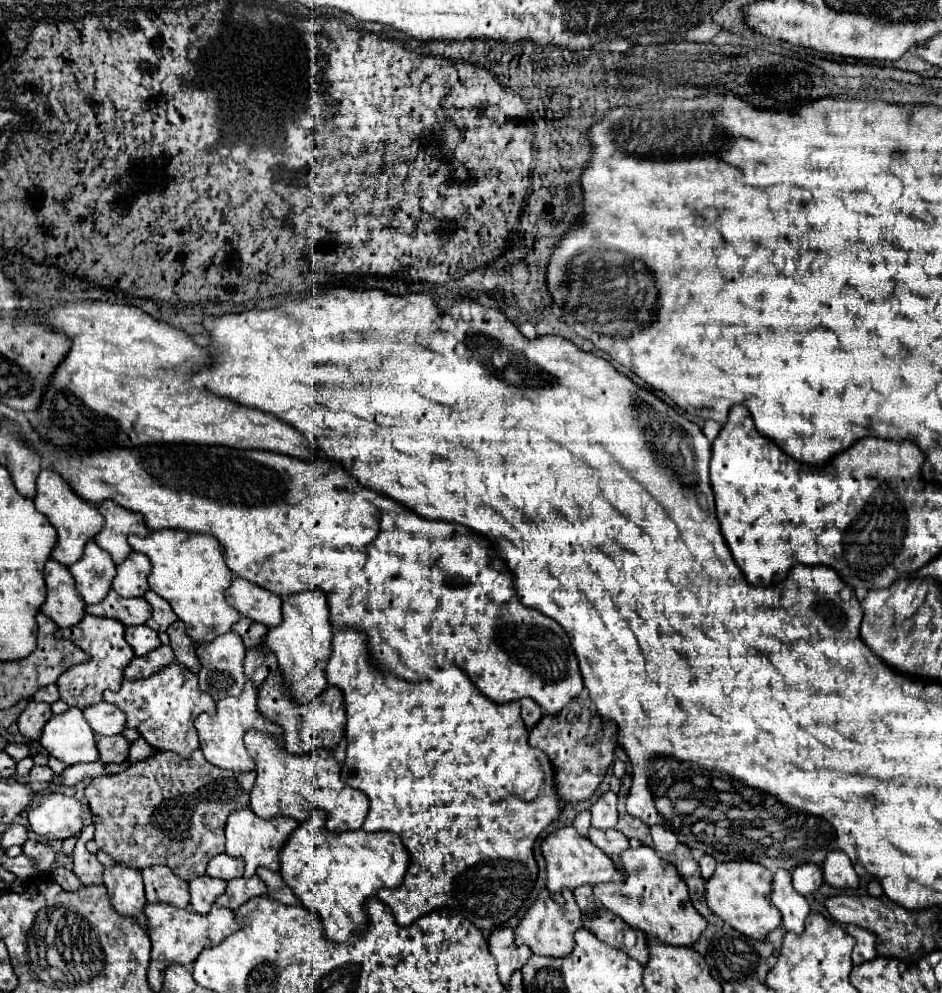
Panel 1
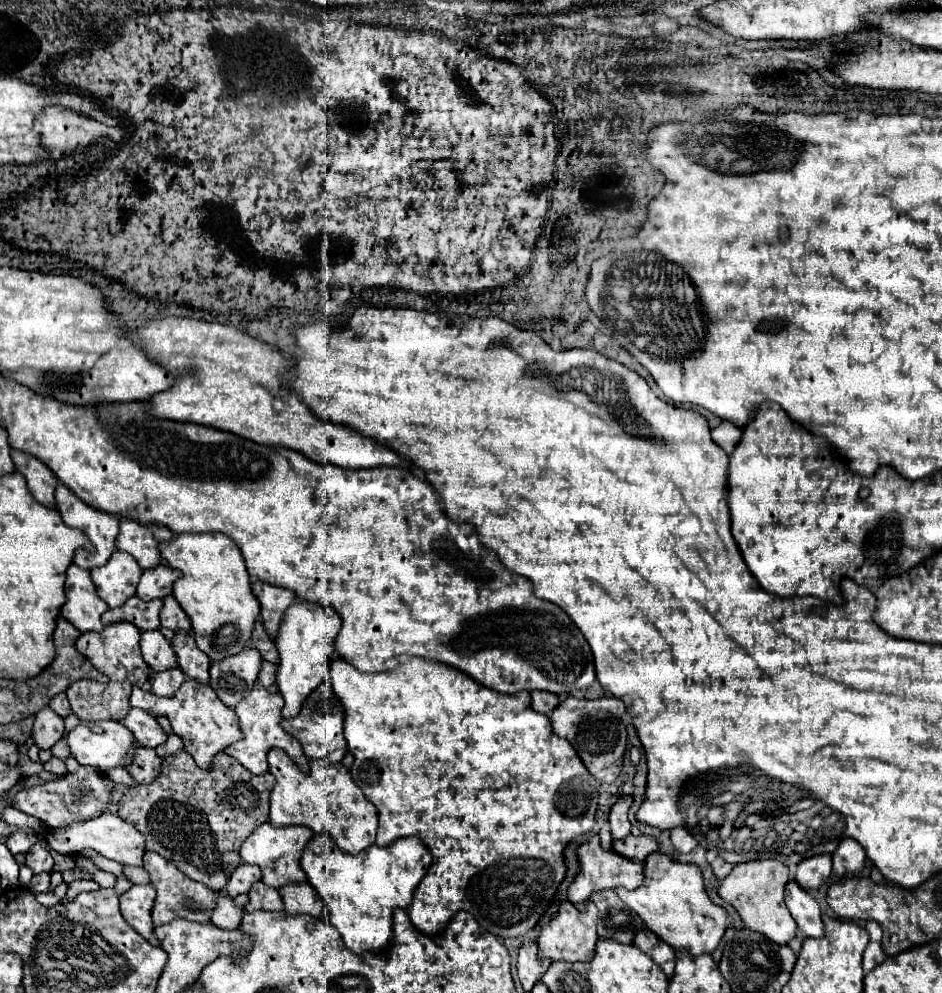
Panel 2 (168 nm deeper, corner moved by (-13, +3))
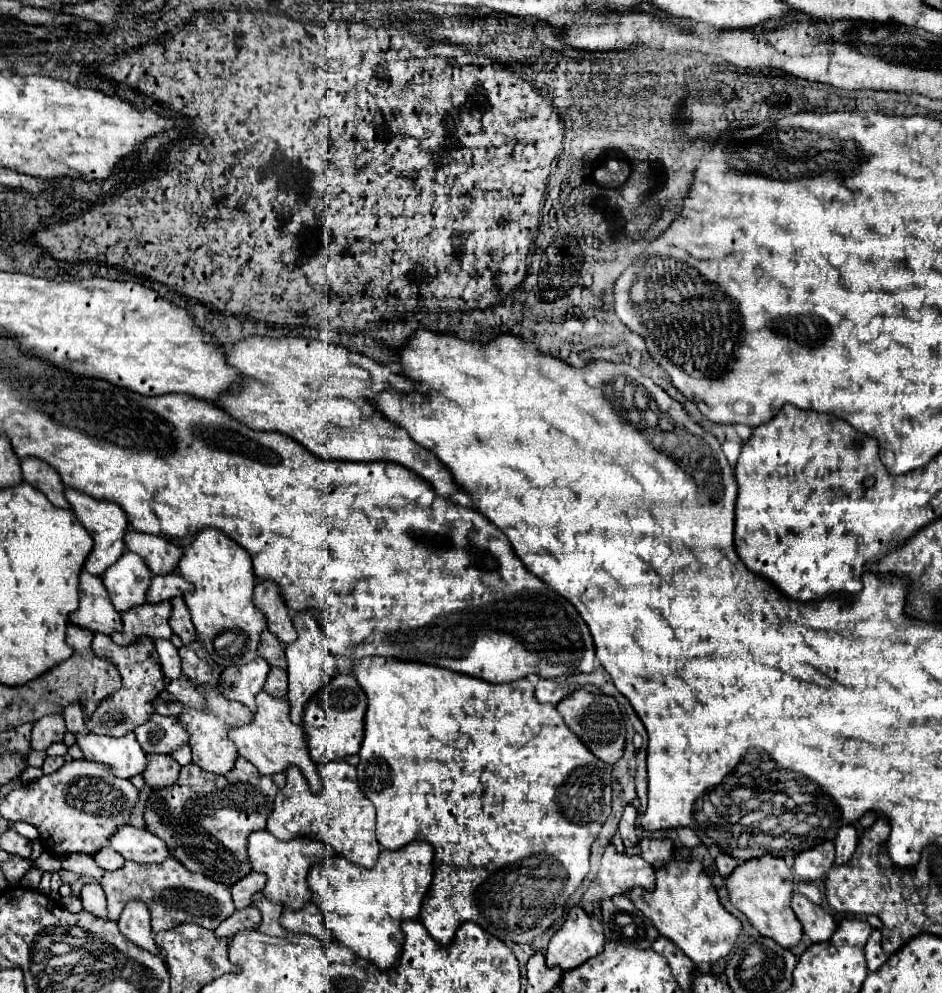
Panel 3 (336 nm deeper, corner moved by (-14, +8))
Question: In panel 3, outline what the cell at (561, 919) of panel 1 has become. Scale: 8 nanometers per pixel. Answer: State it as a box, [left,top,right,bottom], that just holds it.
[546,906,604,972]

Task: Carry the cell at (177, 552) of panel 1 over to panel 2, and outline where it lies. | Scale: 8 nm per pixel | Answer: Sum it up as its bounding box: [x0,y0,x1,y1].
[159,533,259,661]

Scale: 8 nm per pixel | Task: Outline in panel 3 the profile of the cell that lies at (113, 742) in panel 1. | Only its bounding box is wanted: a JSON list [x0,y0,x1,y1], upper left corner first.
[144,754,180,788]

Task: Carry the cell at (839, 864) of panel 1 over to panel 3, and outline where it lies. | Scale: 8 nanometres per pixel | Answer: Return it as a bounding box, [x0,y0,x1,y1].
[836,826,858,864]

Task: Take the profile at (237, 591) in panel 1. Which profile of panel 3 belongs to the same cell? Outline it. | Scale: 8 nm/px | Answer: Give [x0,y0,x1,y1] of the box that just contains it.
[254,580,296,644]

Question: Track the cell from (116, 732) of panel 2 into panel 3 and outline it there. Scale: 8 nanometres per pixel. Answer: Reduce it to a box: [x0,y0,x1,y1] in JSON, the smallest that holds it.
[76,732,148,780]

